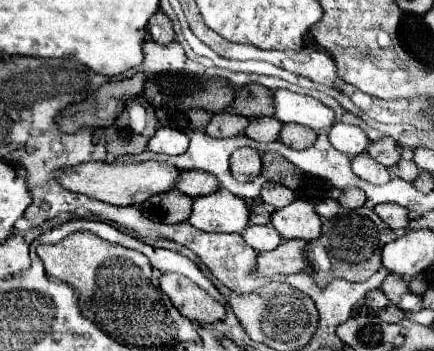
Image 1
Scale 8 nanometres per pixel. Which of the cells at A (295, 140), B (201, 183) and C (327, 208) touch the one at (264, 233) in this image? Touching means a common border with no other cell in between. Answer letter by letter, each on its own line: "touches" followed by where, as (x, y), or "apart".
A: apart
B: apart
C: apart

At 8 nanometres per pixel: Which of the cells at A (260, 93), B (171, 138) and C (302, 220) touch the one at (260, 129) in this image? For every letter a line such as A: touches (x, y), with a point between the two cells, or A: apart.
A: touches (261, 116)
B: apart
C: apart

